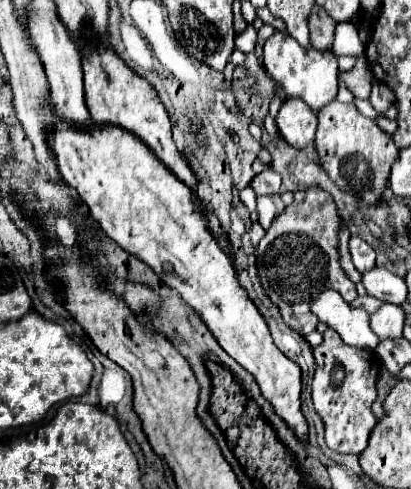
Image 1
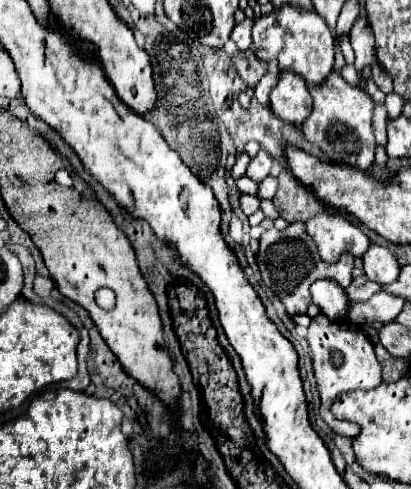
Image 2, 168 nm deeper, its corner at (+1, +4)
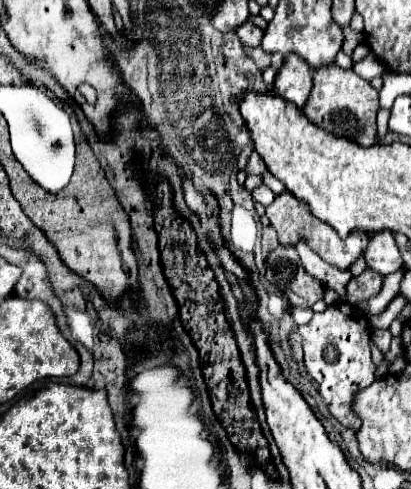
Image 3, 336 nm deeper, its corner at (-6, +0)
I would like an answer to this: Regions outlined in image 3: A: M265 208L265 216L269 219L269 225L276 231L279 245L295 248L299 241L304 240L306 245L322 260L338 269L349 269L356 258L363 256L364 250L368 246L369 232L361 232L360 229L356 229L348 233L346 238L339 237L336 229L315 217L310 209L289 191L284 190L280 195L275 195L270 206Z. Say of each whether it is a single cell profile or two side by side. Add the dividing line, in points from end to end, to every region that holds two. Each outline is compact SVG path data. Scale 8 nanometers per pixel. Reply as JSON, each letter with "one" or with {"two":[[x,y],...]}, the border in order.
{"A":"one"}

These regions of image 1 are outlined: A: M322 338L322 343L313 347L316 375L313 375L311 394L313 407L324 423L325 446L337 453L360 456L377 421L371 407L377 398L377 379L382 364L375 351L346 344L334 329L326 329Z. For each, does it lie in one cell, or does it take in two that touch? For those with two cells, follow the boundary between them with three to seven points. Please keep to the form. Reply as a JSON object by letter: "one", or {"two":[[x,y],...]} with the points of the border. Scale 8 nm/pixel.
{"A":"one"}

